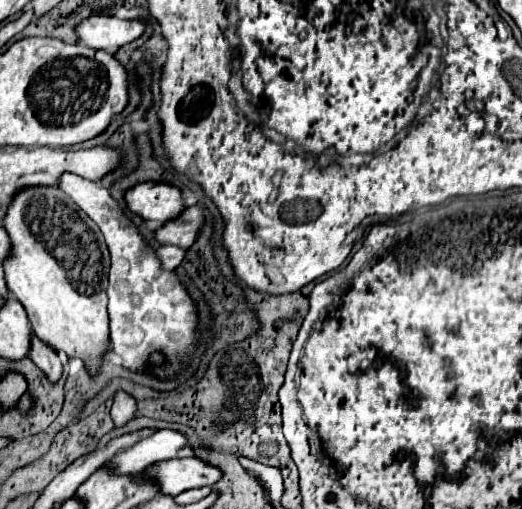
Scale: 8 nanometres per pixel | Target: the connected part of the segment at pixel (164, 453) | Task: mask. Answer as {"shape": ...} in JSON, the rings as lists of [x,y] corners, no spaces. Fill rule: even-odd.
{"shape":[[[162,429],[134,447],[120,451],[108,465],[118,471],[118,473],[140,473],[146,467],[154,465],[156,461],[164,459],[174,459],[174,457],[194,457],[194,449],[188,443],[188,437],[182,435],[180,431],[172,429]]]}

